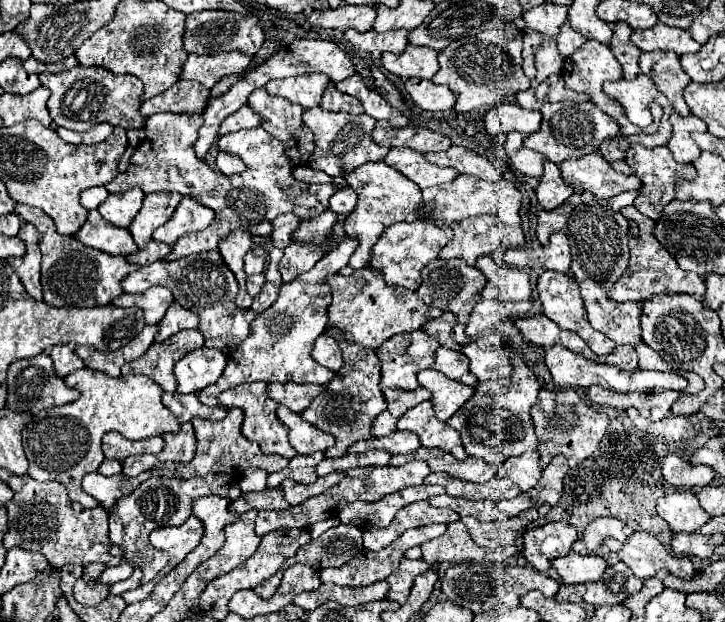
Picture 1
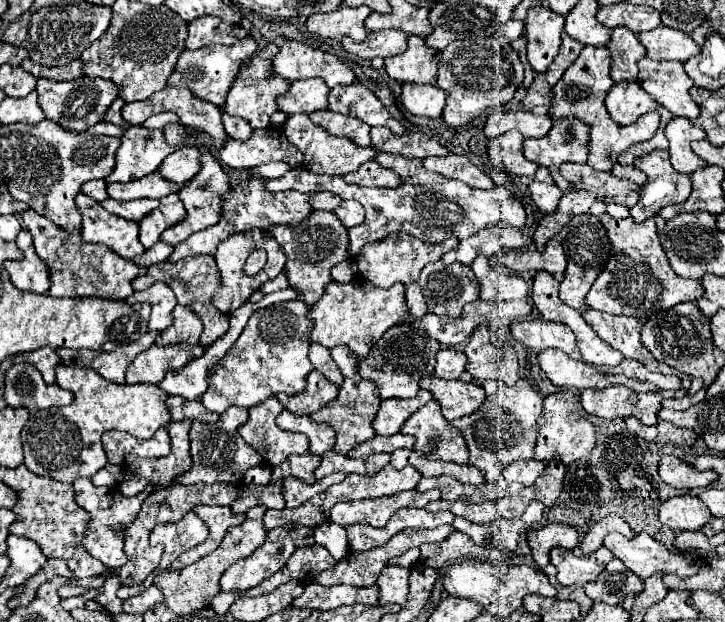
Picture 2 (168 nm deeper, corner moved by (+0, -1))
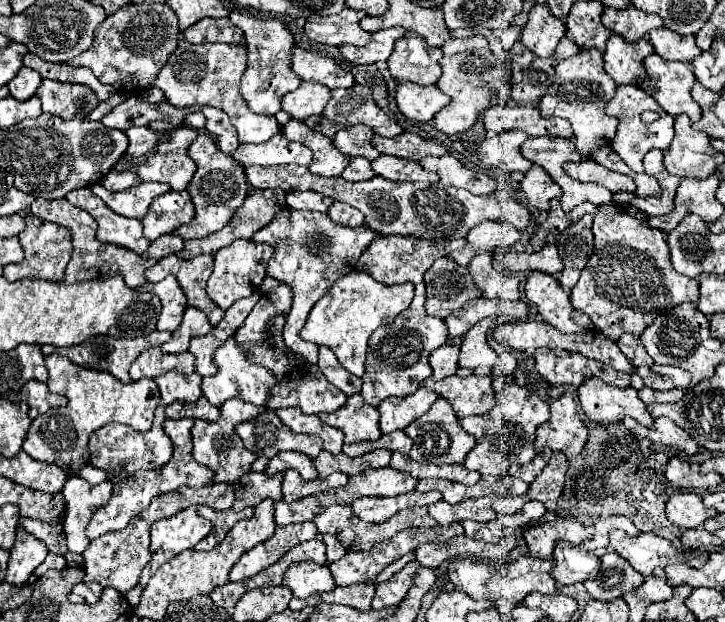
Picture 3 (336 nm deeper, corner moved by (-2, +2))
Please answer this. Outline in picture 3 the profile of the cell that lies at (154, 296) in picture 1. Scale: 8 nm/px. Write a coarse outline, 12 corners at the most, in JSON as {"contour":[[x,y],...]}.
{"contour":[[174,276],[146,284],[162,300],[158,330],[174,332],[186,310],[186,296]]}

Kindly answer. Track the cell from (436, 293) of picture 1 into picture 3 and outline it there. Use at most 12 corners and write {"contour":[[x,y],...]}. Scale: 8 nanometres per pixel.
{"contour":[[438,258],[424,274],[426,312],[446,318],[482,296],[468,268]]}

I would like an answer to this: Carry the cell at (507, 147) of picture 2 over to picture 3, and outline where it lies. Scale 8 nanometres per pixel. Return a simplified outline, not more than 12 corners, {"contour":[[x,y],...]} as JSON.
{"contour":[[510,130],[487,137],[478,156],[490,168],[526,172],[520,146],[528,136]]}

